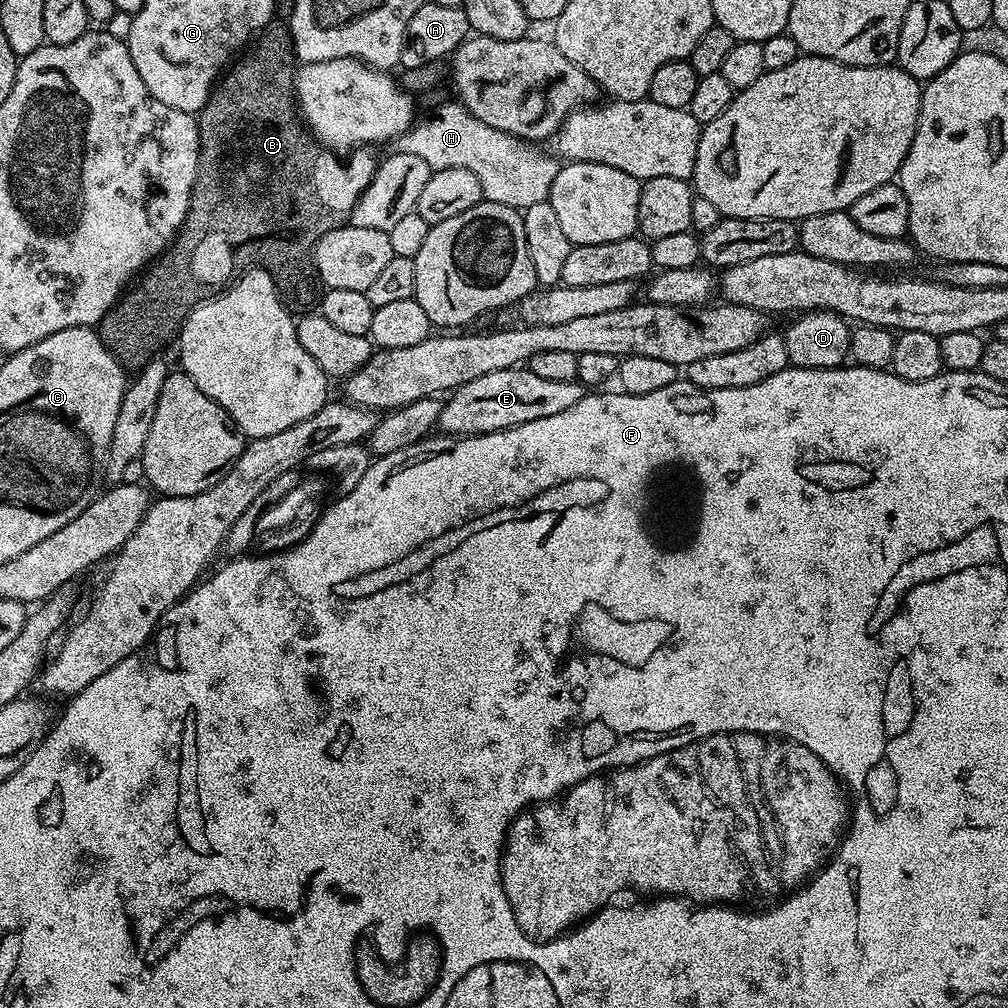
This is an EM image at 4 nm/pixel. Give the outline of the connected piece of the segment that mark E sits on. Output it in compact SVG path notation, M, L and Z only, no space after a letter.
M526 366L510 370L494 370L494 374L482 374L482 378L474 378L474 382L466 382L466 386L457 388L447 397L446 403L440 409L438 428L441 433L449 436L477 436L490 434L498 430L506 430L518 426L522 422L534 422L534 418L550 418L550 414L562 414L562 410L570 410L586 394L585 385L579 380L554 382L547 378L538 378Z

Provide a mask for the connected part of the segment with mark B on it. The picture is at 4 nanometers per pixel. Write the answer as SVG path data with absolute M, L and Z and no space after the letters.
M273 22L269 24L267 28L263 29L255 37L251 47L227 69L226 75L212 89L212 95L209 96L208 101L200 109L198 113L198 127L200 130L200 157L198 158L198 166L196 167L196 181L192 187L192 196L188 200L188 213L180 224L180 231L172 243L164 249L162 255L153 260L147 271L135 281L135 284L137 283L136 288L135 284L129 287L121 295L120 299L113 304L112 309L104 315L104 319L98 328L100 338L103 340L105 346L115 354L116 359L121 364L132 370L139 370L145 364L149 364L152 360L157 359L163 353L160 351L163 350L164 344L170 343L171 340L173 343L179 337L184 319L192 313L193 308L197 304L223 293L226 285L233 277L237 274L247 272L250 268L261 268L271 274L272 281L276 283L276 290L280 293L280 298L284 301L285 305L292 306L295 300L313 299L312 301L315 301L318 296L318 291L316 292L318 284L314 279L313 273L310 271L310 257L313 255L316 244L321 237L321 233L319 231L316 232L316 224L320 227L320 230L324 230L327 228L338 228L349 223L352 207L356 205L358 198L366 190L366 186L370 186L372 176L376 173L378 156L372 153L375 151L371 147L357 146L347 153L348 160L339 160L336 157L339 155L333 149L321 144L302 123L301 117L298 115L297 99L294 95L294 49L292 46L292 34L287 23L279 24L279 22Z

